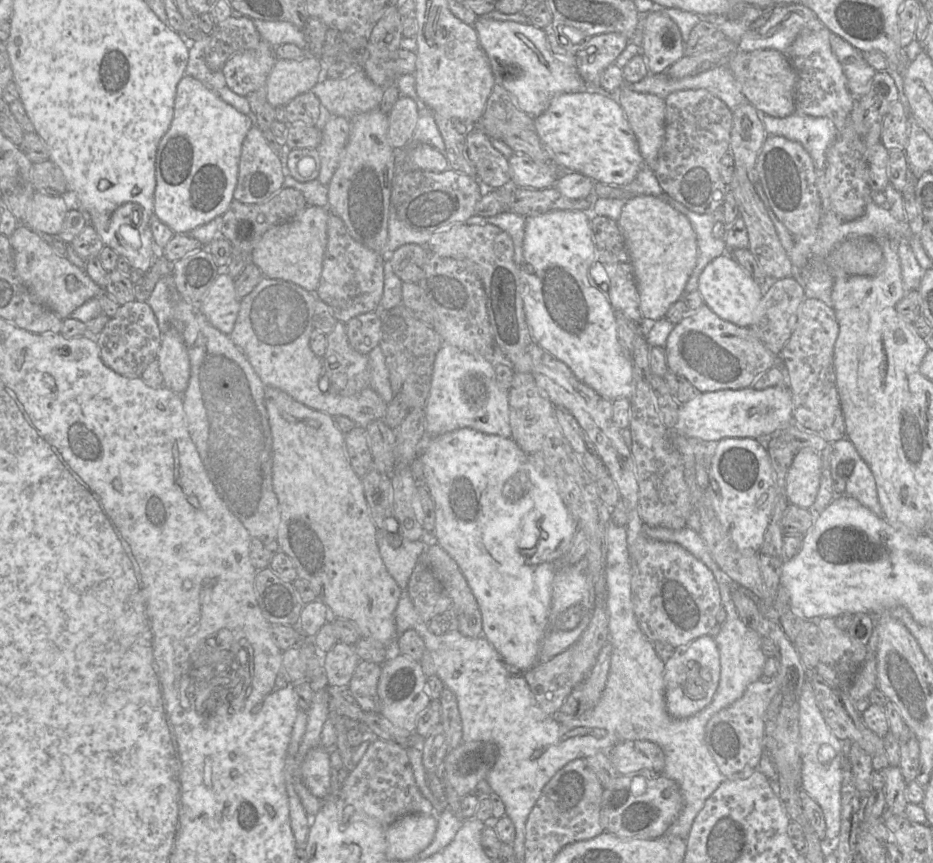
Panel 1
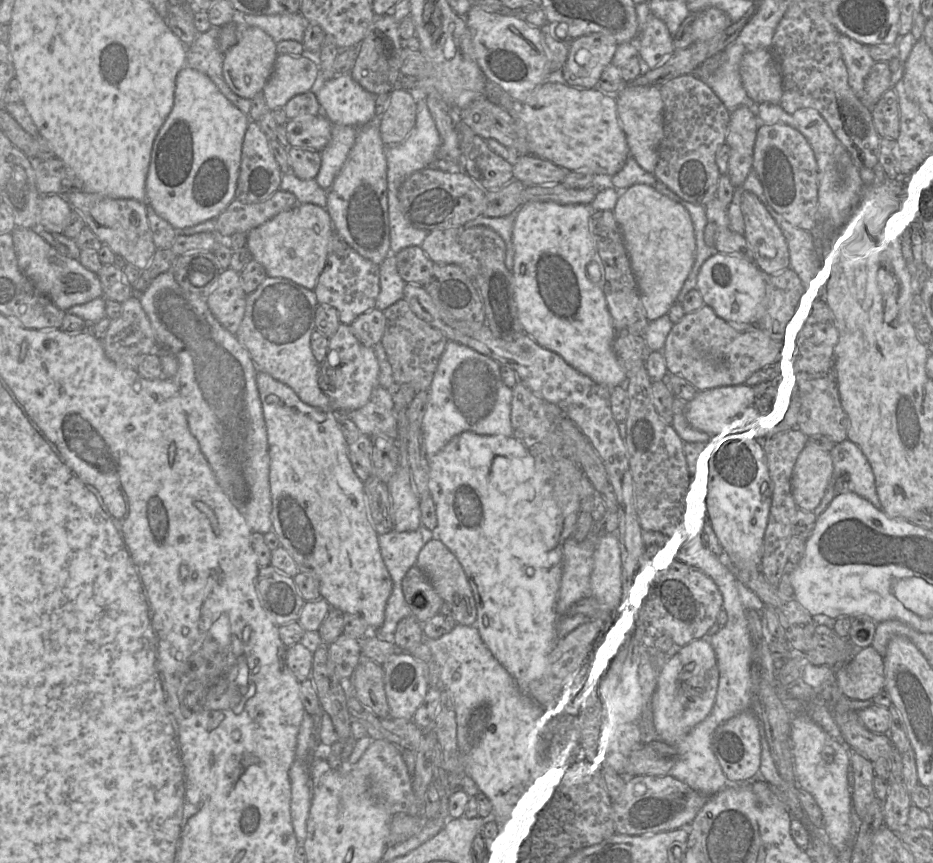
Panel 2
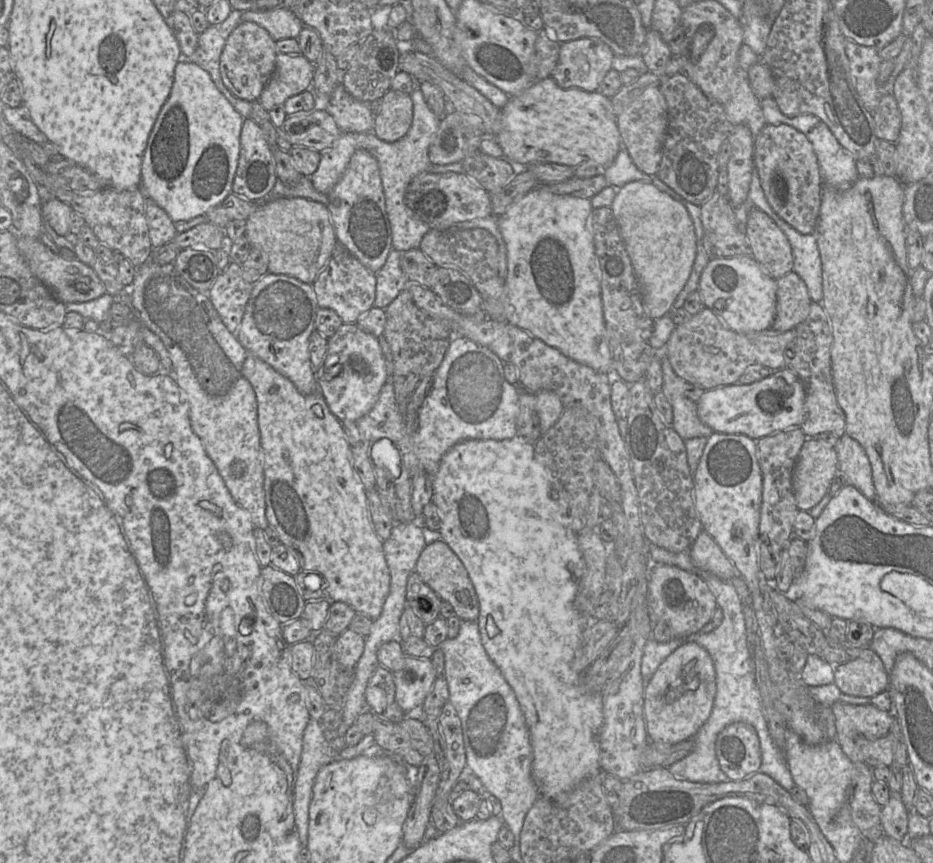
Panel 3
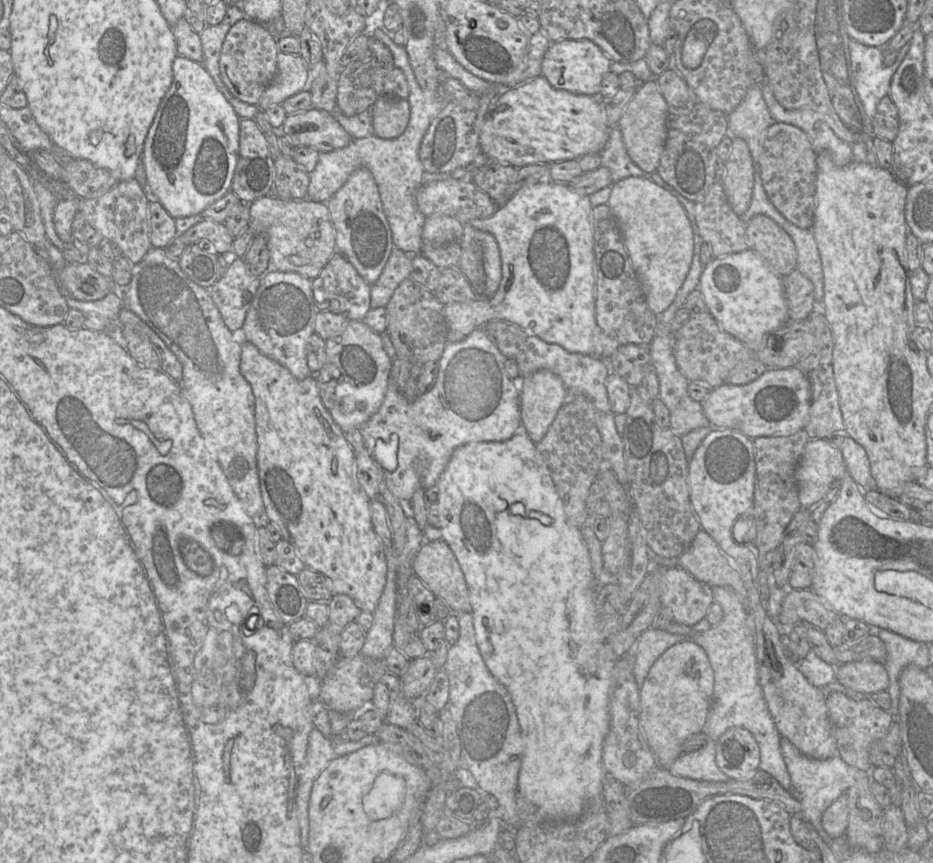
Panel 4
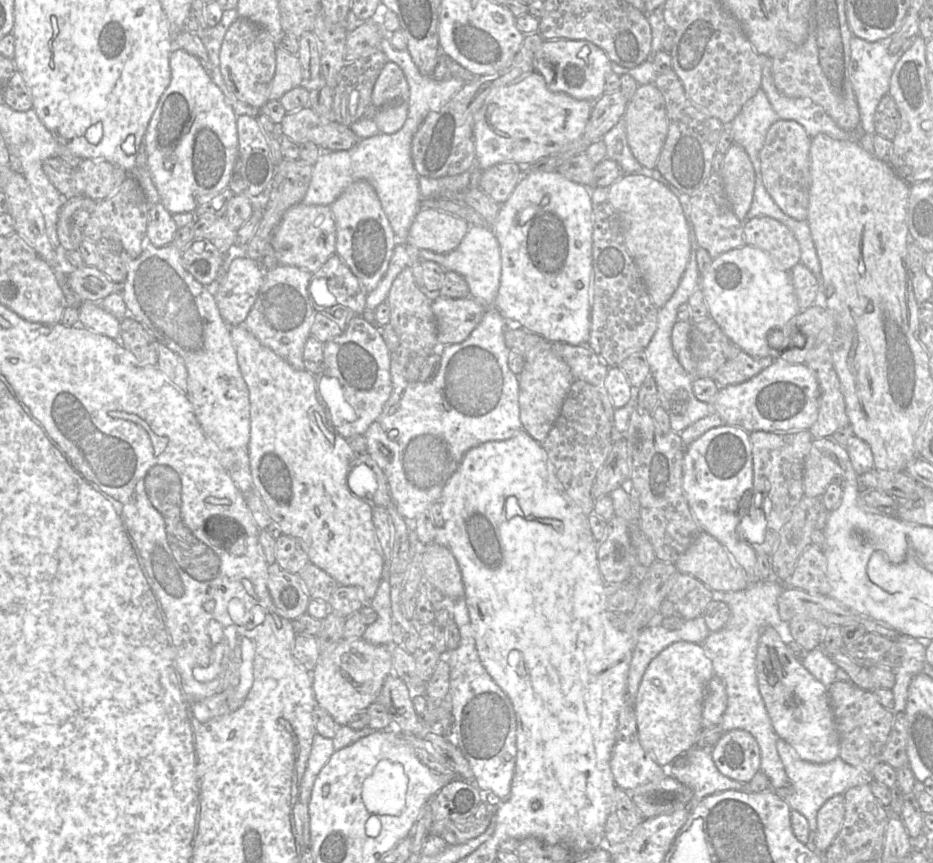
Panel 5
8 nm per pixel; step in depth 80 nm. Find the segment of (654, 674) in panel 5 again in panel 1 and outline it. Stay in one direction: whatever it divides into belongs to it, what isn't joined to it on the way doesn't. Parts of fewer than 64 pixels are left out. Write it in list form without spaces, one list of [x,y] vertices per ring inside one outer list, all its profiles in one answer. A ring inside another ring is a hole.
[[[704,635],[685,647],[675,648],[664,667],[665,700],[670,716],[684,719],[707,707],[718,688],[720,674],[720,654],[714,637]]]

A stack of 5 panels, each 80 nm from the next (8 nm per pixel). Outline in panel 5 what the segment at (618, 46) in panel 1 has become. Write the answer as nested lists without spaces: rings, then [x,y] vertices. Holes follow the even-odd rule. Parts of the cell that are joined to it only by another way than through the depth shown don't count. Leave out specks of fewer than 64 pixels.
[[[544,40],[535,53],[534,68],[546,82],[547,88],[552,92],[562,92],[577,99],[593,101],[604,94],[606,78],[612,72],[611,61],[607,54],[598,46],[586,40]]]

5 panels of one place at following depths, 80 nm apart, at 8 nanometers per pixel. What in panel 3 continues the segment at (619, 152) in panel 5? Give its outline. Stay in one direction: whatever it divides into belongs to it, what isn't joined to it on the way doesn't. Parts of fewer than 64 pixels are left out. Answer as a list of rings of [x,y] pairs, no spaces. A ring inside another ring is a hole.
[[[622,143],[614,161],[604,169],[604,176],[608,184],[614,188],[620,188],[633,181],[652,183],[652,177],[636,167]]]

